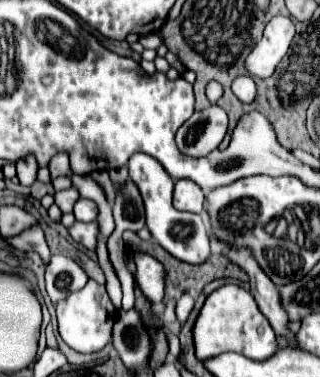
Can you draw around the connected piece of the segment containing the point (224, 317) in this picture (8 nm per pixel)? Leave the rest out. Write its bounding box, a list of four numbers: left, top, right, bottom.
[193,284,277,360]

